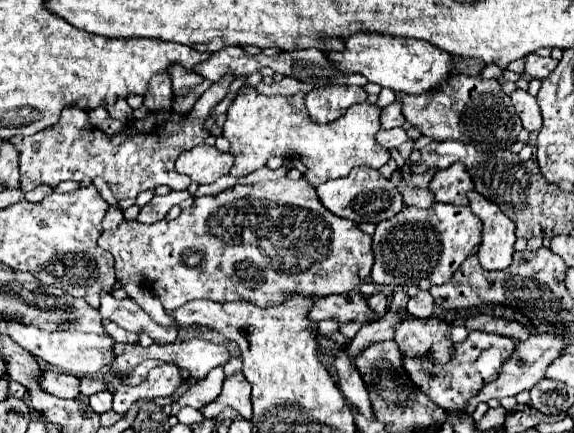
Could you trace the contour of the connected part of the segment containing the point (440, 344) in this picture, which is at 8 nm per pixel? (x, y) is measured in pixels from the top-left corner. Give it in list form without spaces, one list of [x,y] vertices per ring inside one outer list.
[[[400,311],[400,323],[394,333],[404,357],[432,359],[434,363],[448,363],[452,359],[454,341],[450,339],[450,323],[440,317],[418,319],[408,311]]]

